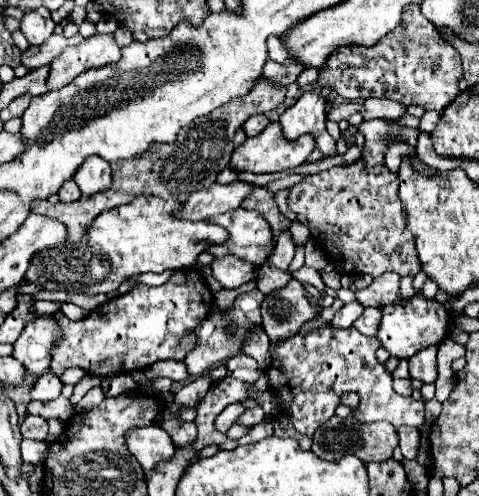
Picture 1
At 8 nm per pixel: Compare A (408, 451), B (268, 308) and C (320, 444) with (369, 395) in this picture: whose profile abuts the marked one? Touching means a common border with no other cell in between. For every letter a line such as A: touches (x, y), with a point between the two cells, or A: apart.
A: touches (408, 426)
B: touches (284, 339)
C: touches (374, 421)

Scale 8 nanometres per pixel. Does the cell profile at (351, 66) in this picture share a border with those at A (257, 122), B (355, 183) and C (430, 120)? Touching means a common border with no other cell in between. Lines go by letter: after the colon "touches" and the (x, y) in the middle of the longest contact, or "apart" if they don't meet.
A: apart
B: apart
C: touches (434, 110)

